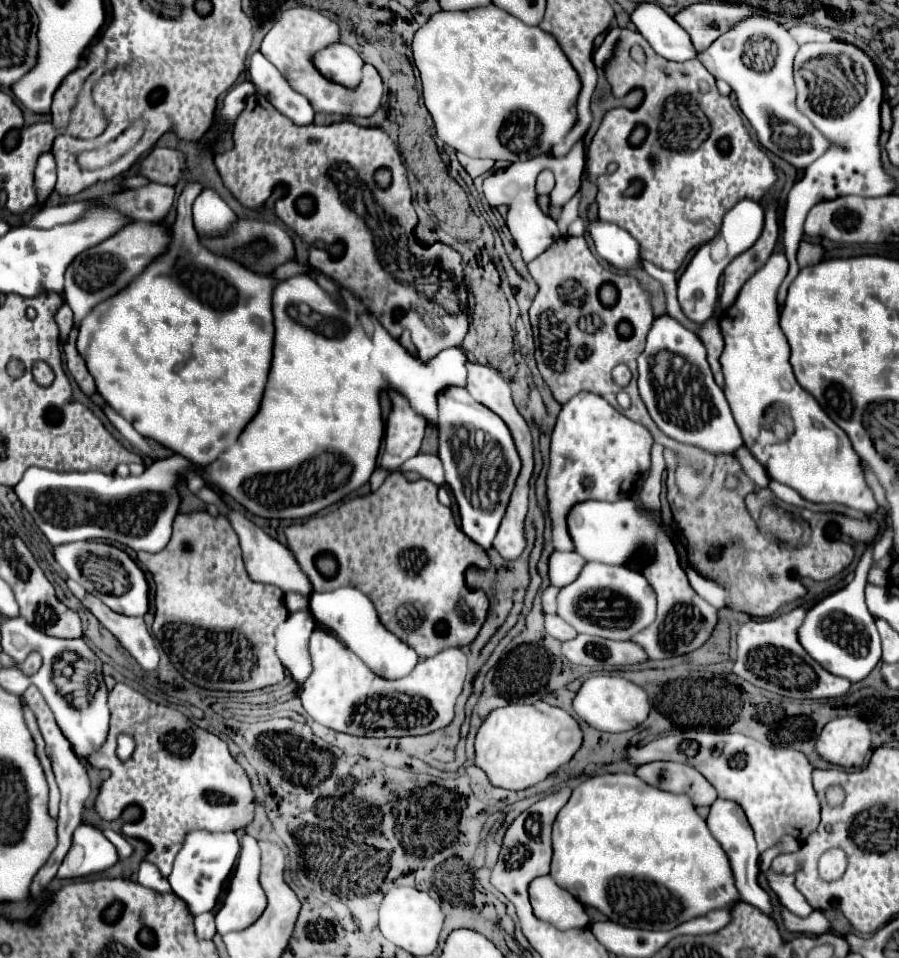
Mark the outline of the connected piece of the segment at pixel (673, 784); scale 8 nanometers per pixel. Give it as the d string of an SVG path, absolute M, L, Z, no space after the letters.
M668 761L646 763L636 769L636 777L640 777L644 783L656 789L688 795L694 805L712 805L716 799L716 791L708 783L708 779L700 775L694 767L682 763Z

